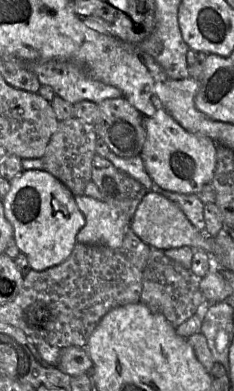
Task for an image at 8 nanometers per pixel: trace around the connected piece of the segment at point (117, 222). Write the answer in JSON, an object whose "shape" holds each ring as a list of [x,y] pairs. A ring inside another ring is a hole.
{"shape":[[[86,195],[75,196],[74,199],[86,222],[77,233],[77,243],[119,248],[126,228],[130,227],[130,220],[105,201]]]}

